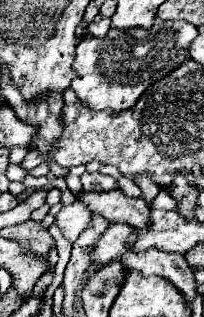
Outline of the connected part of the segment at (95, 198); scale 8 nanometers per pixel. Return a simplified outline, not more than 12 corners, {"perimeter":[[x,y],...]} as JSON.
{"perimeter":[[120,190],[80,192],[106,220],[146,226],[150,208]]}

